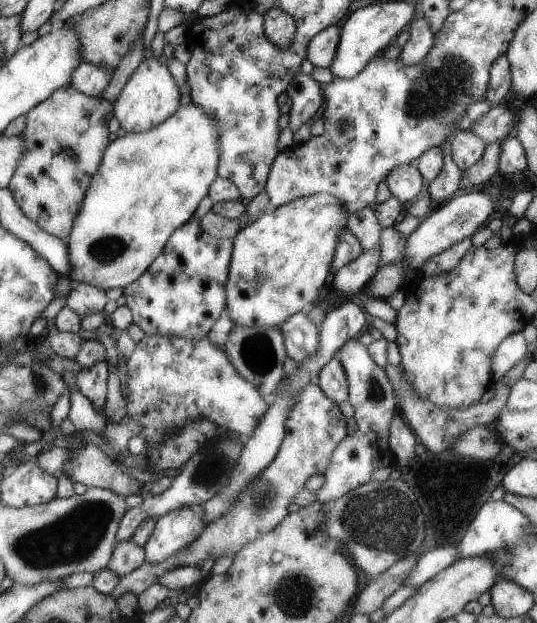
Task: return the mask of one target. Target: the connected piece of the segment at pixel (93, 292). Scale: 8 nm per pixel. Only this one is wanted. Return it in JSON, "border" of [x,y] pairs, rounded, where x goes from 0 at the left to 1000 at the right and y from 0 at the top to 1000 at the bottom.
{"border":[[[143,453],[125,477],[123,490],[151,510],[171,502],[190,502],[203,483],[197,469],[173,457]]]}

